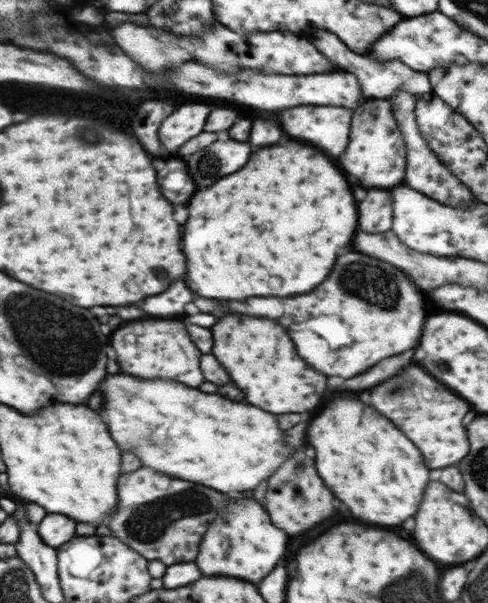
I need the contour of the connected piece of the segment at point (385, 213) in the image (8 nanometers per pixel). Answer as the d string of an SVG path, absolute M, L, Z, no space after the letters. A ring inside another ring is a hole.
M368 190L360 202L360 228L372 234L391 228L392 208L390 194L386 190Z

